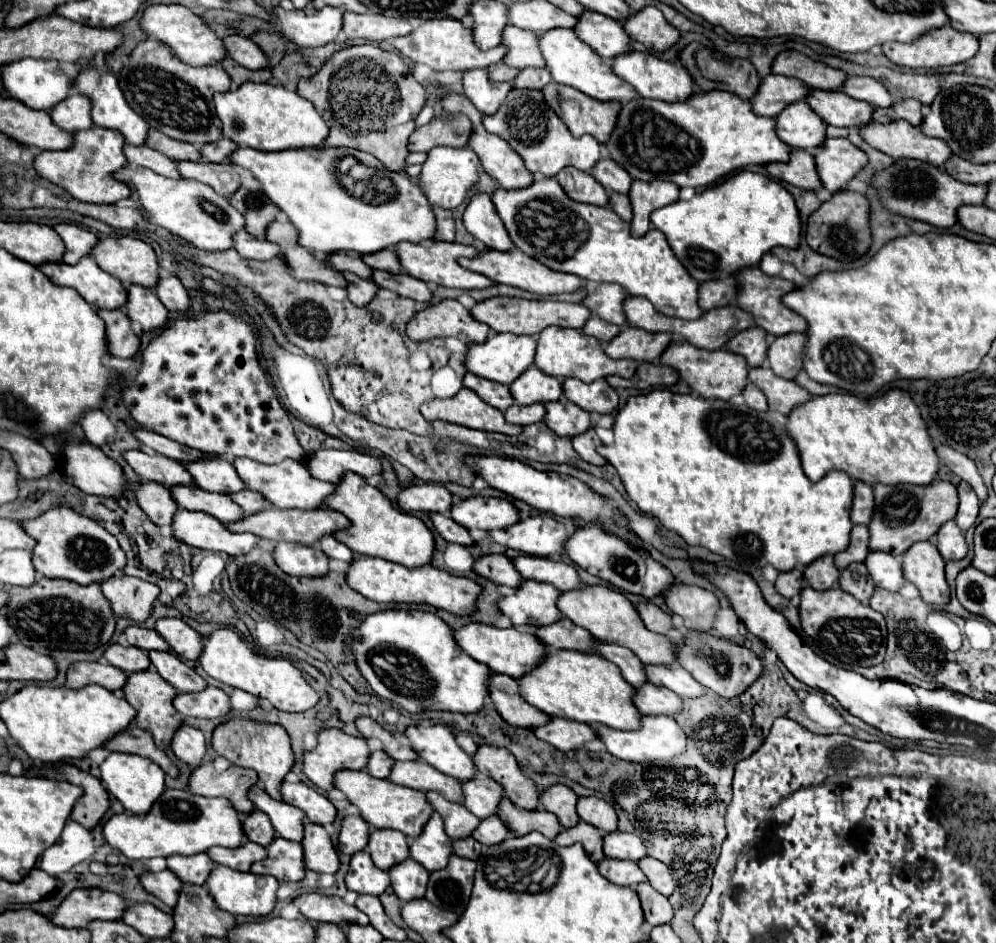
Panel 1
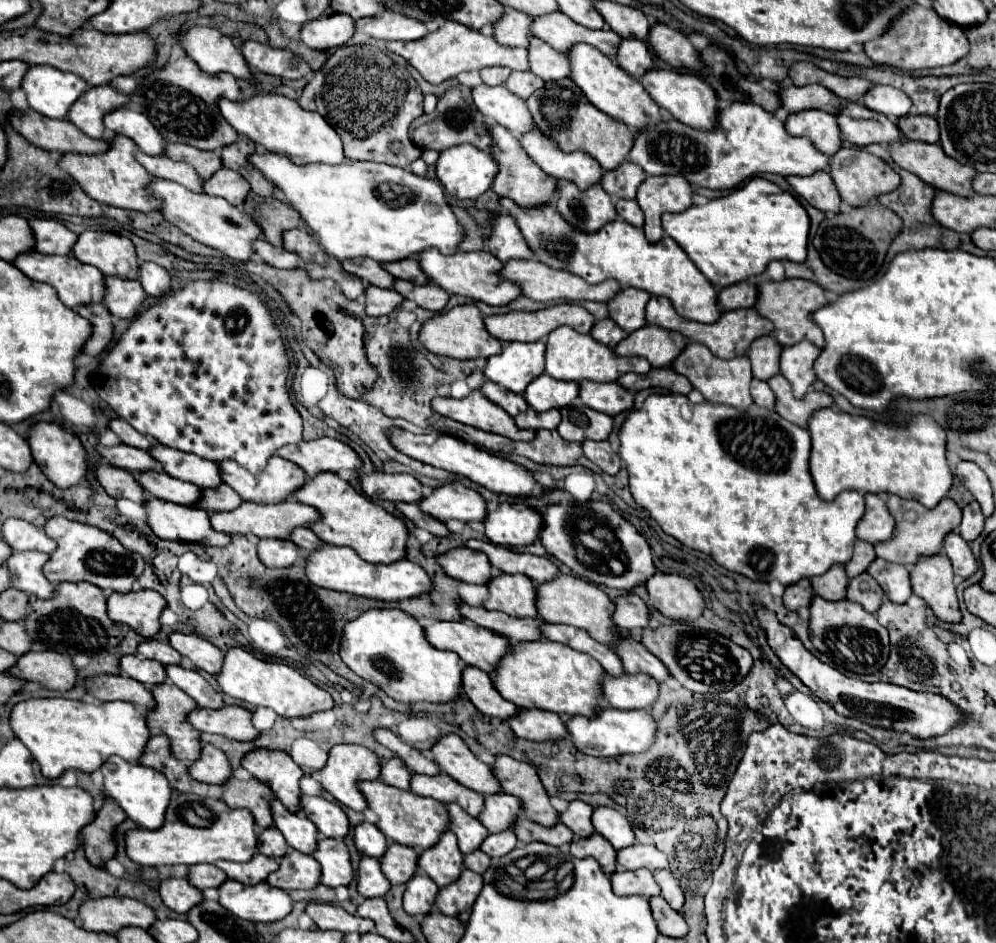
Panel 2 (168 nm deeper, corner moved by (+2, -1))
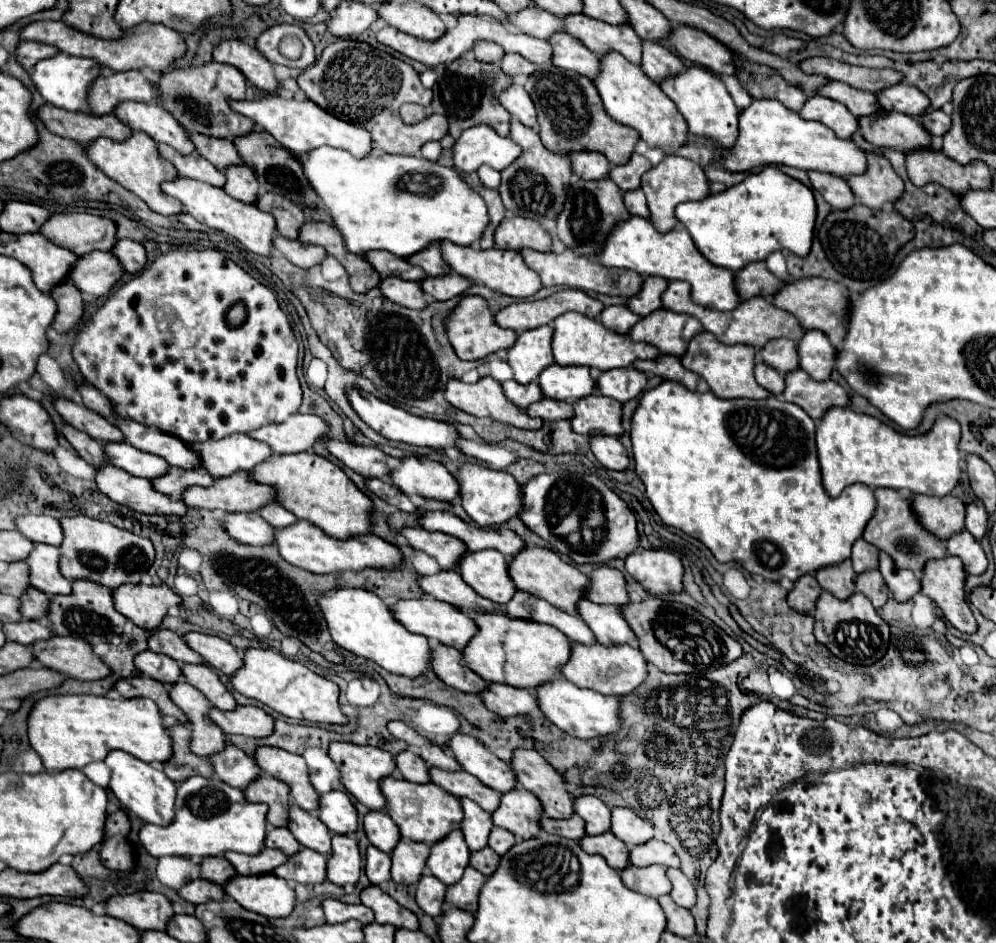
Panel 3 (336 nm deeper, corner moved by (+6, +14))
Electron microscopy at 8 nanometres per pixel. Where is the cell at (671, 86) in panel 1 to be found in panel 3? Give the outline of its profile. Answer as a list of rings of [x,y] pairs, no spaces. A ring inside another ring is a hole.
[[[691,66],[683,70],[679,76],[663,80],[659,86],[675,102],[677,110],[687,120],[691,134],[709,138],[717,148],[733,148],[739,134],[739,108],[735,106],[719,76],[705,68]]]

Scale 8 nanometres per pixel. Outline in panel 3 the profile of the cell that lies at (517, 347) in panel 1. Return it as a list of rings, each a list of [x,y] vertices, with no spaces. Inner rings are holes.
[[[541,326],[519,334],[515,346],[509,348],[507,352],[509,364],[515,372],[515,380],[519,384],[535,382],[541,370],[545,370],[545,366],[551,366],[555,362],[551,340],[553,340],[551,326]]]

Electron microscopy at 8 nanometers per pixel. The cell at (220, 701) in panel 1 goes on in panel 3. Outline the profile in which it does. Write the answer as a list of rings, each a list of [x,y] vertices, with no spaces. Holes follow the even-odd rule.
[[[237,706],[233,712],[213,708],[209,718],[225,734],[241,734],[247,738],[267,738],[275,730],[275,718],[257,706]]]

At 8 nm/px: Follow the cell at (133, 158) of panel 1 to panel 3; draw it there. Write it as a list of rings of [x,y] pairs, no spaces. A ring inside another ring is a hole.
[[[159,144],[159,152],[175,164],[175,168],[179,170],[179,176],[185,178],[193,178],[193,180],[201,180],[213,186],[223,188],[225,186],[225,174],[217,168],[213,168],[213,164],[209,164],[205,158],[201,156],[185,156],[181,152],[177,152],[175,148],[169,148],[165,144]]]

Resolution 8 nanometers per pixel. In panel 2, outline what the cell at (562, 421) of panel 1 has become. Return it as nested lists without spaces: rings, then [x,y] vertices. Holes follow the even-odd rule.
[[[575,403],[571,407],[561,409],[561,423],[557,427],[557,433],[565,441],[603,441],[611,433],[611,427],[613,419],[609,415]]]

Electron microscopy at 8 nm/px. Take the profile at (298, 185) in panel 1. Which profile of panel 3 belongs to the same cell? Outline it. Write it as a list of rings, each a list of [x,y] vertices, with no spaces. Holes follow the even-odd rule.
[[[317,148],[311,150],[303,160],[303,170],[309,184],[319,194],[319,200],[325,204],[337,230],[343,234],[345,246],[353,254],[365,254],[369,250],[387,250],[395,256],[409,258],[429,244],[451,240],[461,246],[471,246],[481,240],[485,228],[489,226],[489,214],[485,200],[463,180],[461,172],[455,168],[445,168],[437,162],[429,162],[421,156],[397,156],[369,154],[365,158],[353,158],[345,150],[337,148]]]

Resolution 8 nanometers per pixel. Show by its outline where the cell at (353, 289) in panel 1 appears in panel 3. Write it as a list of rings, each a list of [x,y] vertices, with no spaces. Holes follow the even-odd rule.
[[[385,278],[381,280],[379,284],[379,290],[389,298],[393,300],[395,304],[401,304],[405,308],[415,308],[415,310],[423,310],[427,308],[427,300],[425,300],[425,294],[423,294],[423,288],[419,282],[409,282],[409,280],[403,280],[403,278]]]

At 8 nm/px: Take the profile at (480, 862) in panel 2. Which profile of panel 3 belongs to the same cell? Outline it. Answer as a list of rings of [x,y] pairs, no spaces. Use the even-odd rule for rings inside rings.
[[[489,846],[479,852],[471,852],[471,866],[487,878],[493,874],[493,868],[497,868],[497,860],[499,860],[499,854],[493,852]]]

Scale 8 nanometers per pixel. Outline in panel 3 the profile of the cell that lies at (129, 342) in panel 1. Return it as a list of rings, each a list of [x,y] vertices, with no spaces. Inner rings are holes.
[[[61,282],[61,284],[57,284],[57,288],[49,290],[49,296],[57,304],[57,314],[53,318],[51,328],[61,334],[73,332],[79,324],[83,308],[85,308],[81,292],[71,282]]]

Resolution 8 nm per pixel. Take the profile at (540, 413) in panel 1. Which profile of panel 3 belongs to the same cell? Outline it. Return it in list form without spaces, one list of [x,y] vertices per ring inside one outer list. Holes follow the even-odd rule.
[[[543,398],[541,402],[531,404],[527,408],[527,414],[543,418],[543,420],[571,420],[573,418],[573,404]]]

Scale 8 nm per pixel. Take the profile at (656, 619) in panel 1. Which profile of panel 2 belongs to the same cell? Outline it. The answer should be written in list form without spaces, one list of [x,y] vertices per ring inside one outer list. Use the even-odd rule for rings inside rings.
[[[637,595],[617,597],[615,605],[617,605],[617,609],[613,613],[613,621],[619,629],[641,631],[641,629],[649,627],[649,607]]]

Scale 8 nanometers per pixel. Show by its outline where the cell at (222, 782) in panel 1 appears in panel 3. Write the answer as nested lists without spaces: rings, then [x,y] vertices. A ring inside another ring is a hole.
[[[261,776],[253,784],[249,784],[249,788],[245,790],[245,798],[249,802],[269,804],[267,822],[271,826],[281,828],[281,826],[289,824],[289,808],[291,808],[289,786],[283,784],[281,780],[271,778],[271,776]]]

